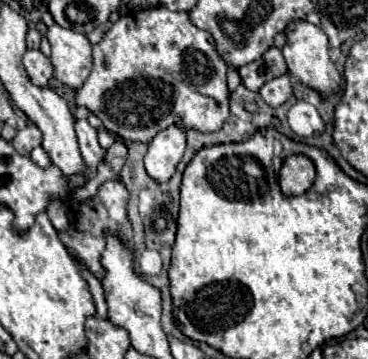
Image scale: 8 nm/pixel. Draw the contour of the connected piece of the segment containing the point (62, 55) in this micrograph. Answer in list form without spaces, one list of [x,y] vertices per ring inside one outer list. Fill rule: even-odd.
[[[58,24],[50,26],[46,38],[52,44],[54,76],[68,88],[78,90],[92,68],[92,44],[84,34],[66,30]]]

